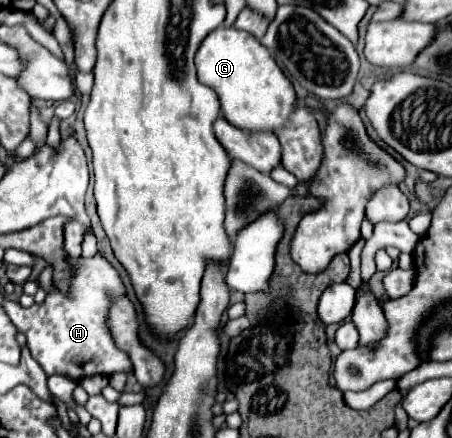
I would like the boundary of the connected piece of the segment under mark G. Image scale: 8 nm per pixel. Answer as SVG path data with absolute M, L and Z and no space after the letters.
M218 26L196 52L198 80L210 86L222 104L224 118L242 130L278 130L296 108L296 92L270 52L248 32Z

